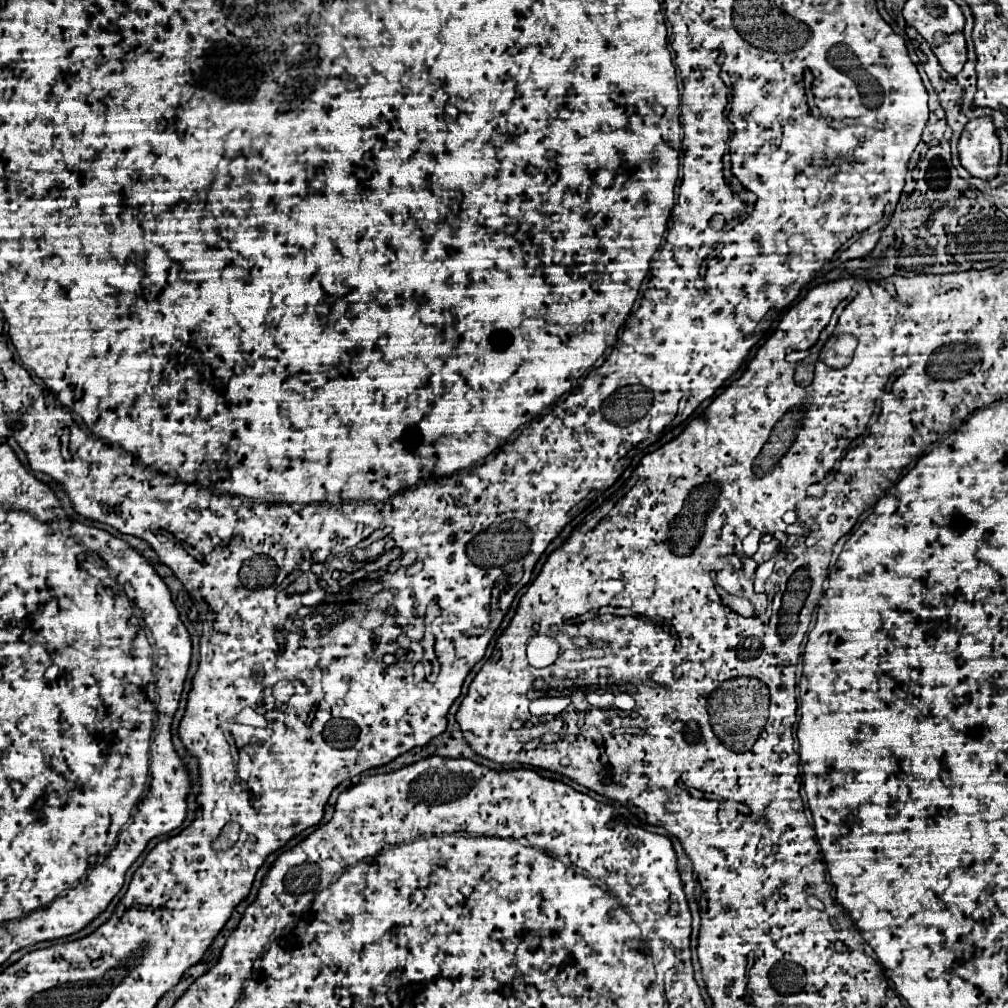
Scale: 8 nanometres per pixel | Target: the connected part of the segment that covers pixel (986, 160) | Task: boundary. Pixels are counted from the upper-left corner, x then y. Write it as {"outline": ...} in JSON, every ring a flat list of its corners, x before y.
{"outline":[[991,117,971,119,959,139,959,161,971,177,989,181,999,173,1001,143]]}

